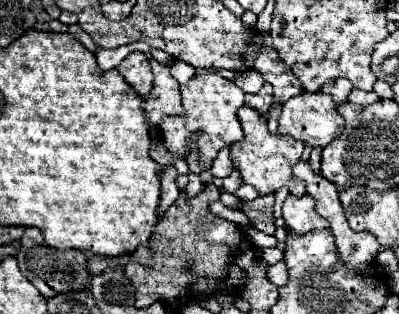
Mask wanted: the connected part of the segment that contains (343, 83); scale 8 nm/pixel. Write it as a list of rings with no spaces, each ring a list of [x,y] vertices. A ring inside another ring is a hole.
[[[337,78],[337,80],[331,80],[321,86],[321,92],[327,92],[333,96],[335,106],[343,104],[347,100],[347,96],[351,94],[351,90],[353,90],[353,86],[351,86],[351,82],[347,82],[347,78]]]

